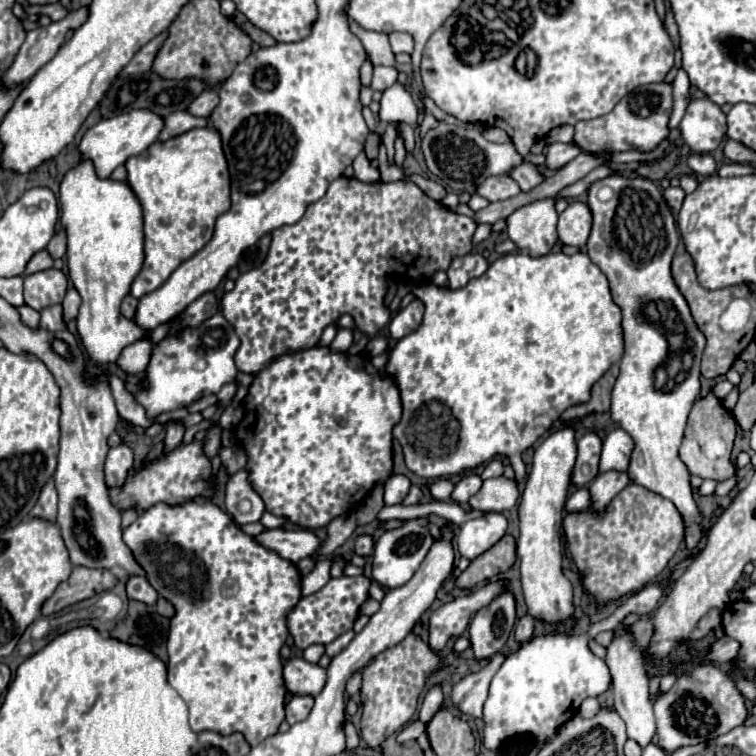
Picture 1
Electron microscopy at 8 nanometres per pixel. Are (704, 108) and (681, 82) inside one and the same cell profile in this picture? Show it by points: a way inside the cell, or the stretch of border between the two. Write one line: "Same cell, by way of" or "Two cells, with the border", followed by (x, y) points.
Two cells, with the border (679, 128), (680, 123), (684, 118), (687, 106), (690, 104), (691, 98)

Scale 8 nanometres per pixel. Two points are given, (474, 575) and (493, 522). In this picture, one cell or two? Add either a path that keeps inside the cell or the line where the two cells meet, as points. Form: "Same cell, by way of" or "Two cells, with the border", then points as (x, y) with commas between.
Two cells, with the border (471, 562), (474, 559), (476, 559), (476, 557), (482, 555), (482, 553), (488, 551), (490, 547), (493, 547)

